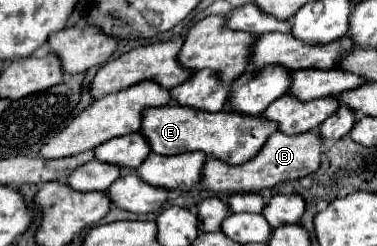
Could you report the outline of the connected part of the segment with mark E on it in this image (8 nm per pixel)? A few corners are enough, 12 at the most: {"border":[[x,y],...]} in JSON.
{"border":[[182,105],[144,111],[158,155],[204,151],[240,165],[278,123]]}

